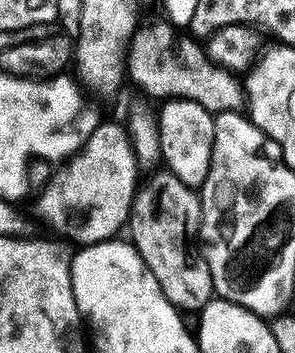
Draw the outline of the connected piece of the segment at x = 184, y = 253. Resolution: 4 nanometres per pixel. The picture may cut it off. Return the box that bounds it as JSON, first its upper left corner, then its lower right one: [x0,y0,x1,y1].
[129,170,215,310]

